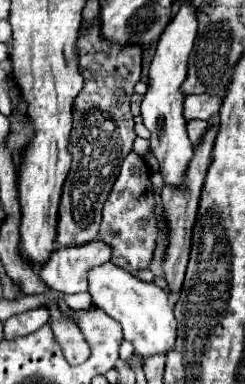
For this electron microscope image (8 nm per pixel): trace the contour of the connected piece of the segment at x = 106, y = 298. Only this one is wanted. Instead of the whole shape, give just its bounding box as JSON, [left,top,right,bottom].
[88,261,176,357]

